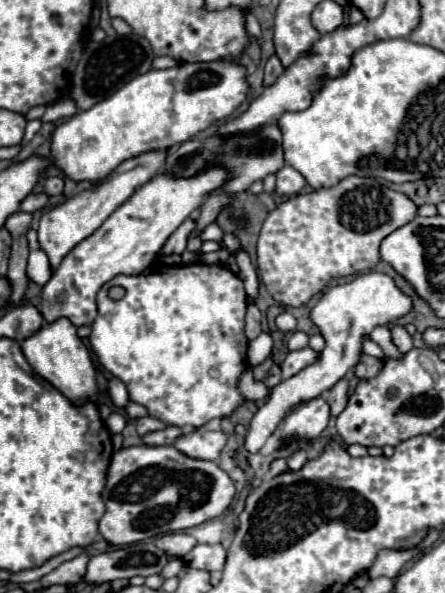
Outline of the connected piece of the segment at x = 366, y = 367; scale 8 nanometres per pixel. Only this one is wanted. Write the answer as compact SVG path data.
M361 353L359 363L353 367L353 375L355 375L359 381L367 381L367 379L373 379L375 375L379 375L381 369L383 369L383 361L381 361L381 359Z

